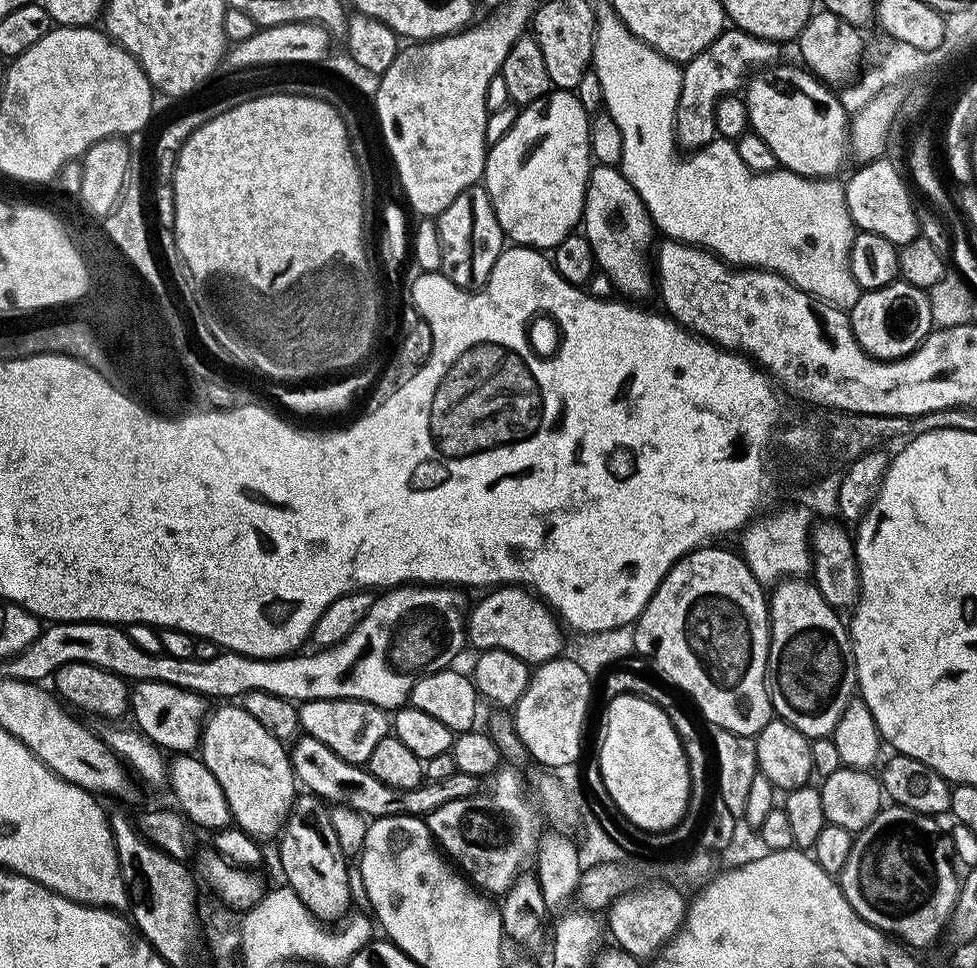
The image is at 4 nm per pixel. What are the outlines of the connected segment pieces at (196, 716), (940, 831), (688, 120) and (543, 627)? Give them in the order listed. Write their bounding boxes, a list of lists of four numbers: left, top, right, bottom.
[[130,679,206,754],[860,808,949,922],[675,27,781,150],[466,586,564,666]]

